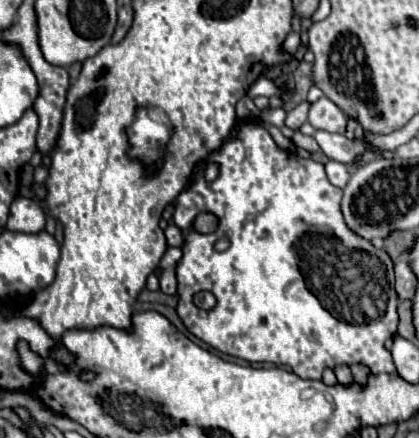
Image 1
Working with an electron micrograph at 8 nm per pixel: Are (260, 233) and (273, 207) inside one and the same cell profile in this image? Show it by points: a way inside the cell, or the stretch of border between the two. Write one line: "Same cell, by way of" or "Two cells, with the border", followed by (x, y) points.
Same cell, by way of (259, 232)

